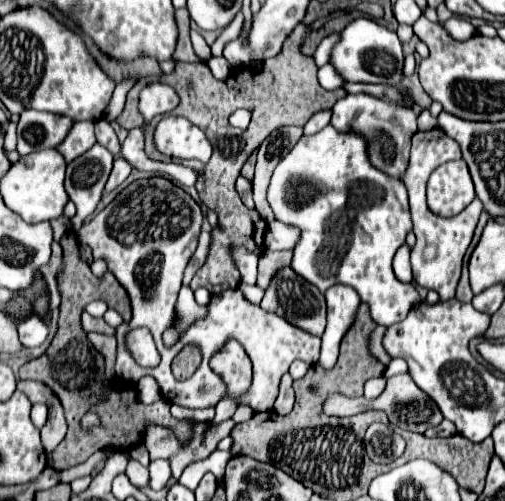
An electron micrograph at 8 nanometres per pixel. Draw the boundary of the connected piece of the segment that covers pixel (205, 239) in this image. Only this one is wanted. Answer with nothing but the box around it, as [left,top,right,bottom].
[183,220,211,286]

